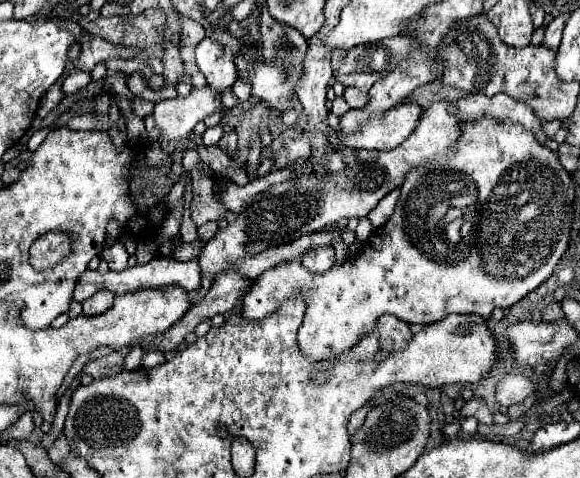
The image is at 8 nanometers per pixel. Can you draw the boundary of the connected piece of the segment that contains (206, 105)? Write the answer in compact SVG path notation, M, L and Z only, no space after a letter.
M212 86L192 88L188 96L156 102L154 120L160 130L158 142L161 148L172 154L177 148L174 146L176 141L186 140L198 122L222 108L222 92Z

